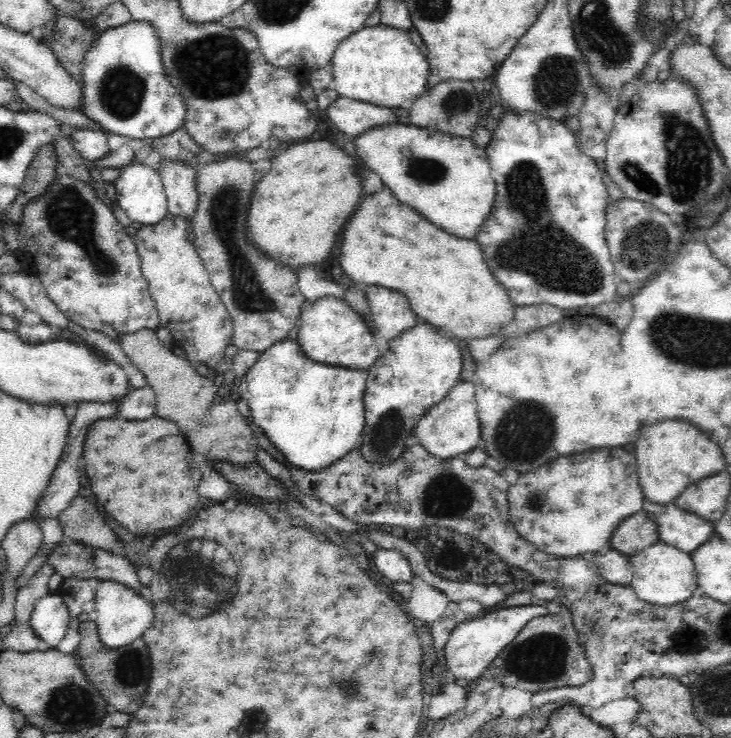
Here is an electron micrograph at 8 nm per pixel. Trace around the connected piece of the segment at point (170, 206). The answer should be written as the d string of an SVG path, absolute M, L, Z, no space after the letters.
M166 161L159 175L165 188L167 210L174 216L189 219L198 204L196 169L176 161Z

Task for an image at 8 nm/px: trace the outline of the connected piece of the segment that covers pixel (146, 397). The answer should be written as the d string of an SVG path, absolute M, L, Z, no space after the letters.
M148 386L130 390L119 404L115 418L120 420L150 420L156 412L155 392Z

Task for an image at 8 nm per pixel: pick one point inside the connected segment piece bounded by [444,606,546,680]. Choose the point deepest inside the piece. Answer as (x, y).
(473, 644)

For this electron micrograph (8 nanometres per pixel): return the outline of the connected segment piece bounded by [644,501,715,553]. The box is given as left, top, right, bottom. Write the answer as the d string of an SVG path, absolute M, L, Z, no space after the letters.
M652 501L644 502L644 510L657 527L658 540L682 552L696 550L715 535L714 524L678 508L673 502L662 506Z

